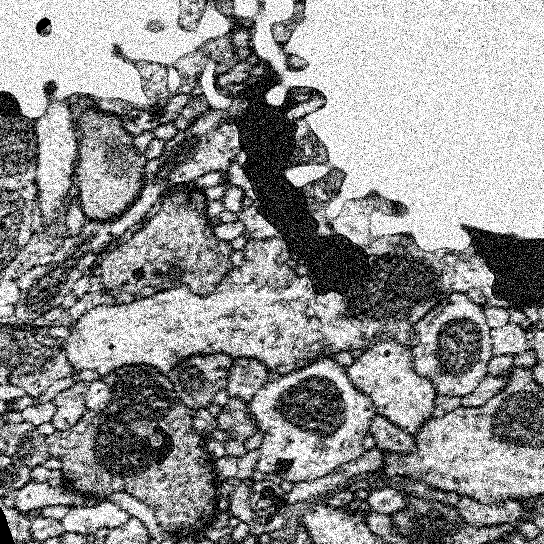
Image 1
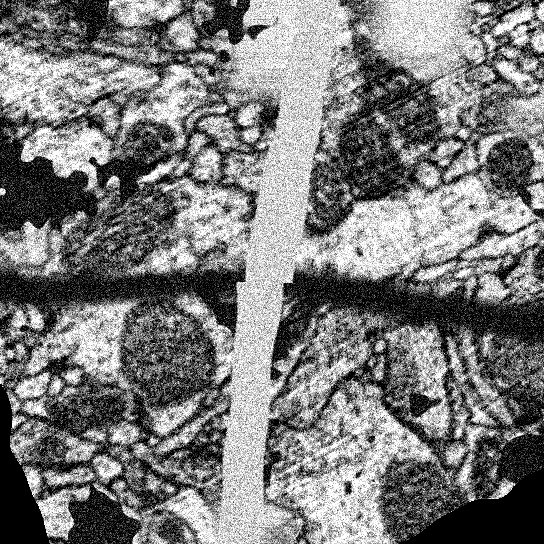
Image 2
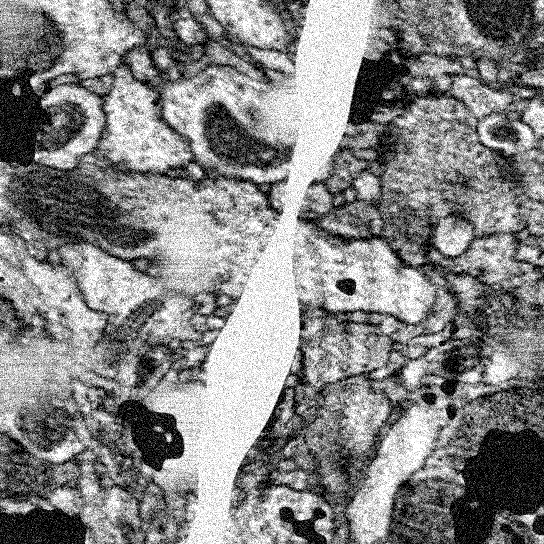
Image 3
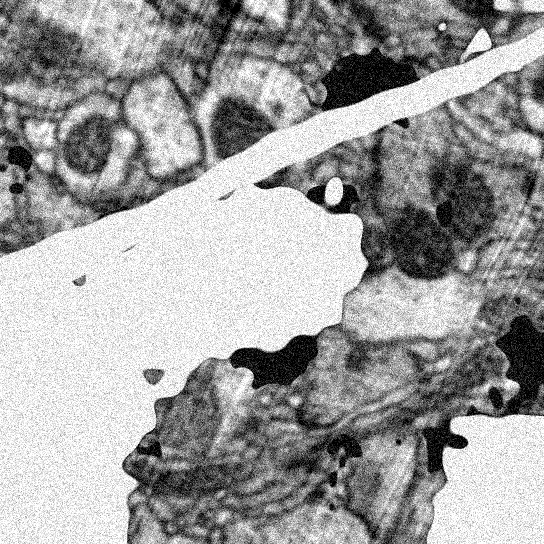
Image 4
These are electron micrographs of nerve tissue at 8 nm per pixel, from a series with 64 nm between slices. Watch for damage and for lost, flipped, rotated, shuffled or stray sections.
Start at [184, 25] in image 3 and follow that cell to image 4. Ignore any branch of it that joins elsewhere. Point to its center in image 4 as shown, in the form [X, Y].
[190, 0]

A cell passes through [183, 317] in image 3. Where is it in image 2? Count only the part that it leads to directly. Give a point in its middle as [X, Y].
[148, 326]

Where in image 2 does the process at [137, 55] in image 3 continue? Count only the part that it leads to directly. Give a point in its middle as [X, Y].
[103, 111]

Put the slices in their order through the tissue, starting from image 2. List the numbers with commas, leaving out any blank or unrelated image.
2, 4, 1, 3

